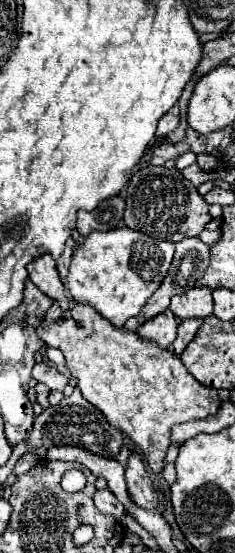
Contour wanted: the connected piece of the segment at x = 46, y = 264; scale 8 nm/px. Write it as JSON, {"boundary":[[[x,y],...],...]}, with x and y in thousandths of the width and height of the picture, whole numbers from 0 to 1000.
{"boundary":[[[179,459],[170,467],[136,470],[119,477],[119,495],[128,495],[128,506],[196,532],[213,535],[221,542],[247,546],[255,557],[289,561],[298,557],[298,535],[281,532],[272,524],[272,514],[247,499],[247,488],[238,488],[238,470],[213,463],[213,459]]]}

